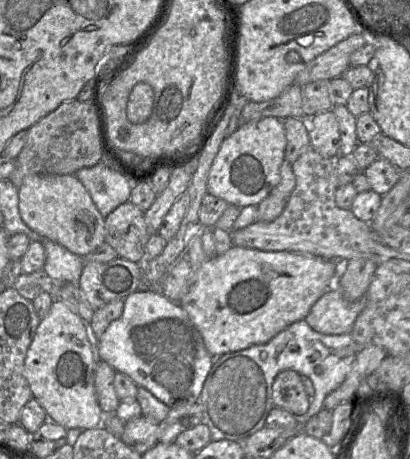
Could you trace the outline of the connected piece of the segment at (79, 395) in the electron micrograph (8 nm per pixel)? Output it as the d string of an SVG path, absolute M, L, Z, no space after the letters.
M54 299L48 314L40 320L24 360L24 376L33 398L43 407L50 421L66 429L86 430L102 425L105 414L98 404L94 386L97 361L100 359L88 340L85 322L65 302Z

